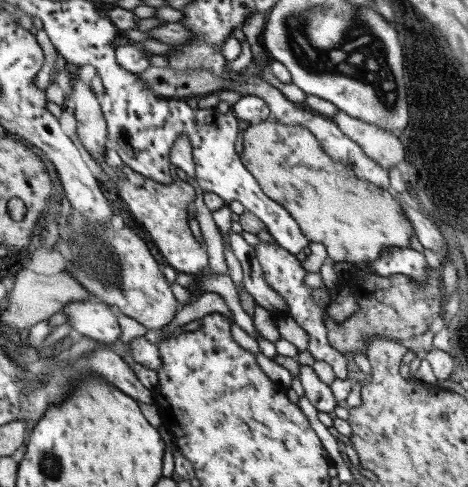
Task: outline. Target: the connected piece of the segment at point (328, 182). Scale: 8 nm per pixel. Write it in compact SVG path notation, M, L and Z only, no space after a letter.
M261 121L257 125L249 125L243 131L241 165L255 179L255 183L259 183L259 189L291 215L291 219L299 225L309 243L323 243L327 247L327 253L333 263L345 261L355 265L363 261L371 265L373 261L385 257L393 249L411 249L409 239L415 237L415 231L401 203L397 203L387 193L387 189L357 179L349 163L339 163L339 159L327 155L319 139L299 123L283 125Z

